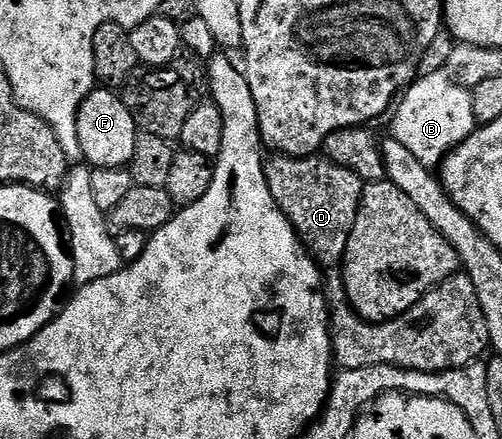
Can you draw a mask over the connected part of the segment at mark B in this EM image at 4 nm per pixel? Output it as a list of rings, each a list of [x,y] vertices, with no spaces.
[[[445,72],[418,77],[396,103],[391,136],[426,166],[438,167],[449,151],[477,128],[470,91],[457,85]]]

